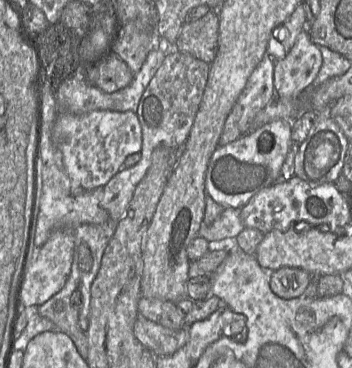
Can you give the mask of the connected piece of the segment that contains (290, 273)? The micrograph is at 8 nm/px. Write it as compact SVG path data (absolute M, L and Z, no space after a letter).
M282 267L269 276L271 290L282 299L301 297L314 276L303 269Z

